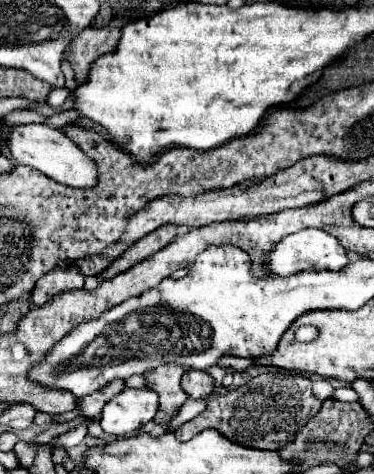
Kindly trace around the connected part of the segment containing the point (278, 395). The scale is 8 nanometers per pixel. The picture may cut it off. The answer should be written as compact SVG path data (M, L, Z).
M268 372L260 374L246 384L226 392L212 394L206 398L206 410L194 420L176 430L180 442L188 442L198 432L214 428L224 434L230 442L236 442L246 448L258 450L278 450L284 444L292 442L296 432L320 410L320 400L312 394L312 380L296 376L292 372Z

